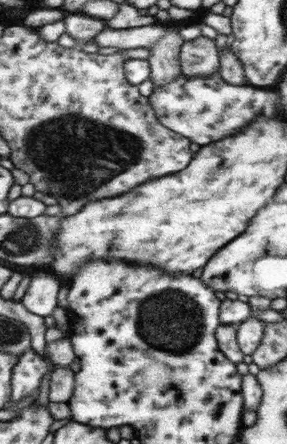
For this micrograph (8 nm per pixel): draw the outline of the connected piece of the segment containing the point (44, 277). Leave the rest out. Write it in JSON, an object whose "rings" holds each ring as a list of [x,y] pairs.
{"rings":[[[38,270],[30,281],[30,288],[26,296],[21,298],[22,309],[28,309],[30,312],[40,316],[52,316],[58,306],[58,292],[63,283],[57,275],[48,270]]]}

